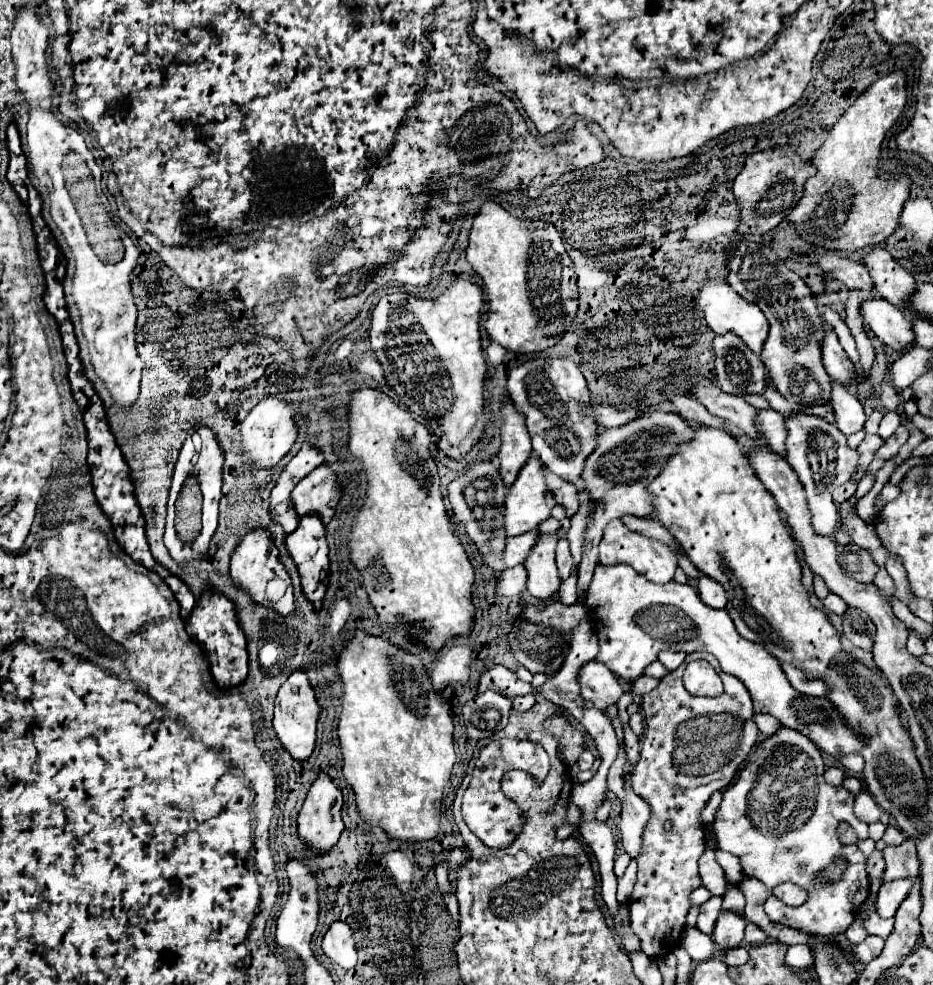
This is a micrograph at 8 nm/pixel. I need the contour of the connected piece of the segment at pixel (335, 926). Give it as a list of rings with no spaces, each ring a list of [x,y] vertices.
[[[333,922],[323,938],[323,952],[335,964],[343,968],[353,968],[357,964],[357,948],[353,940],[353,930],[347,922]]]

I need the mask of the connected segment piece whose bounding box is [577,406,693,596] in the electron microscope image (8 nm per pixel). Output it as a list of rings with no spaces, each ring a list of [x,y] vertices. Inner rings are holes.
[[[669,406],[655,408],[655,412],[643,412],[633,422],[627,422],[621,428],[607,430],[599,434],[597,438],[597,450],[587,458],[583,480],[587,484],[587,490],[593,500],[597,500],[597,510],[591,514],[587,524],[587,538],[583,546],[583,560],[579,566],[579,592],[585,596],[589,590],[593,570],[599,564],[599,552],[597,546],[601,542],[605,526],[623,514],[645,518],[653,512],[651,494],[647,490],[649,480],[657,478],[657,472],[661,472],[665,460],[677,452],[679,444],[693,440],[691,426],[677,416],[677,412],[669,412]]]

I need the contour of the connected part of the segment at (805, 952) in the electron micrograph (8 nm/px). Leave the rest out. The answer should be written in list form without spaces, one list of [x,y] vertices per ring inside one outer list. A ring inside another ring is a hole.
[[[789,946],[785,964],[789,968],[809,968],[813,966],[813,954],[809,946]]]

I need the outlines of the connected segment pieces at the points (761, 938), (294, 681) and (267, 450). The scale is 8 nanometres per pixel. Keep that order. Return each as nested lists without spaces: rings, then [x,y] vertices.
[[[747,922],[747,930],[745,930],[745,942],[747,942],[747,944],[751,944],[751,946],[763,944],[763,942],[767,942],[767,934],[765,934],[765,932],[763,932],[759,926],[755,926],[755,924]]]
[[[297,668],[279,688],[279,694],[275,698],[275,718],[273,718],[273,728],[277,732],[277,738],[283,742],[283,746],[289,750],[289,754],[295,760],[307,760],[311,756],[315,748],[315,728],[319,714],[321,714],[321,706],[317,704],[315,690],[305,670]]]
[[[269,396],[265,400],[261,400],[251,412],[249,416],[241,422],[241,440],[243,440],[243,448],[245,448],[245,458],[249,458],[251,464],[259,466],[259,468],[269,468],[275,466],[295,444],[297,440],[297,420],[293,410],[289,408],[287,400]]]

